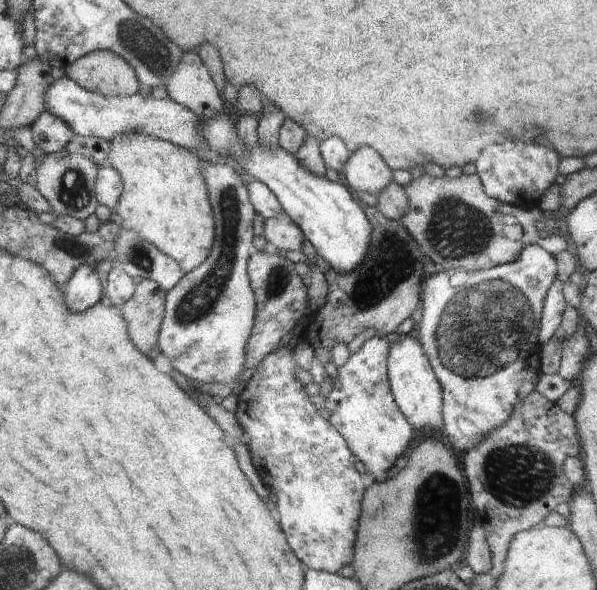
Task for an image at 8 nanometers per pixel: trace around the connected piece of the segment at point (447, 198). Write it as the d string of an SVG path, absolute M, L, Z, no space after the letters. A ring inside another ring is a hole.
M424 171L421 176L411 178L402 187L408 208L398 221L412 236L424 259L442 266L442 270L463 268L467 271L481 271L515 261L522 248L528 245L539 246L552 256L566 251L569 245L565 238L550 236L543 239L538 235L534 223L548 222L548 213L542 212L538 207L517 207L486 196L476 173L469 176L461 173L456 178L447 175L437 178Z

